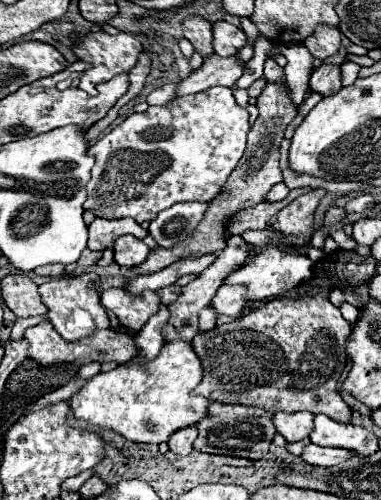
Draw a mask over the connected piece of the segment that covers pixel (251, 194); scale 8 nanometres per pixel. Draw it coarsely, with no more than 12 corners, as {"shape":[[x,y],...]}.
{"shape":[[267,82],[247,150],[187,246],[151,250],[137,274],[219,254],[231,216],[283,182],[279,146],[297,116],[287,82]]}

